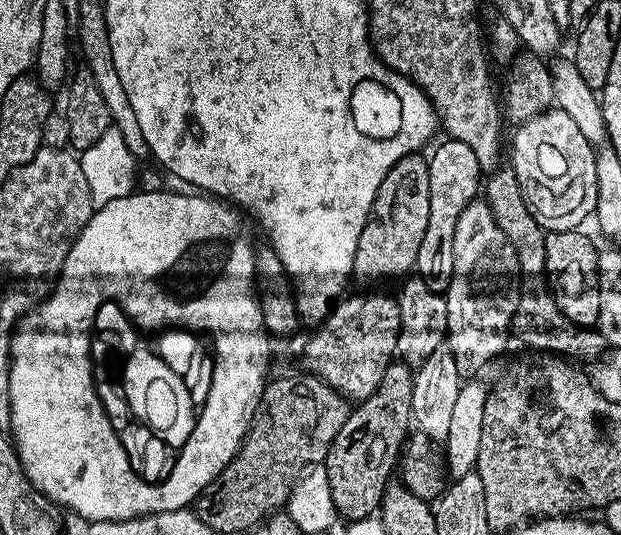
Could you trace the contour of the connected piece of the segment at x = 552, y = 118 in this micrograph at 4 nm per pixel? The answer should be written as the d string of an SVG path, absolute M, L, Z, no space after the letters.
M551 109L544 111L541 115L530 117L526 122L519 124L515 128L516 136L512 139L512 160L510 166L512 171L518 177L518 185L522 189L522 197L526 201L526 205L530 209L530 213L538 221L538 225L543 227L545 232L550 231L574 231L583 228L584 222L589 222L590 211L584 208L584 202L589 200L595 201L598 197L598 177L596 176L596 151L594 145L590 141L586 141L586 137L582 137L582 133L578 130L578 125L574 125L574 121L566 114L566 112L559 109Z

